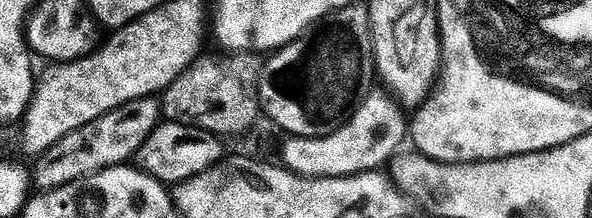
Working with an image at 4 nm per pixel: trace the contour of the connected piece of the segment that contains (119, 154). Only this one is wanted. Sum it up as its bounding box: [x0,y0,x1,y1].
[34,97,162,191]

